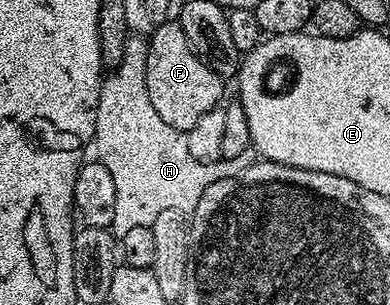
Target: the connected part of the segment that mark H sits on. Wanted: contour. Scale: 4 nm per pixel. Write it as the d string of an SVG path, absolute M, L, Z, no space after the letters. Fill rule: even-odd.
M133 34L125 42L123 62L112 69L101 81L101 93L95 114L95 130L92 147L97 147L96 159L107 166L111 179L115 182L115 222L112 231L120 234L135 226L151 226L163 210L179 210L188 213L199 206L199 189L202 187L201 175L207 172L207 165L191 158L191 150L187 150L185 133L175 130L175 126L167 126L163 118L151 106L151 98L147 98L147 50L148 43L142 37Z

